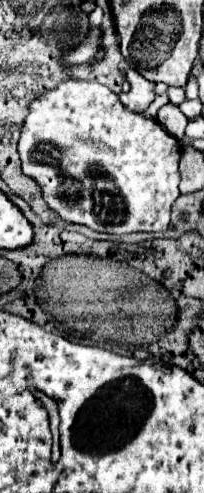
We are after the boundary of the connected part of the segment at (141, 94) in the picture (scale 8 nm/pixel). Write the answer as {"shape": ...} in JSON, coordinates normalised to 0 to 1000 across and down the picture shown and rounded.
{"shape":[[[657,138],[618,142],[618,162],[637,170],[637,187],[588,191],[598,211],[647,227],[706,227],[755,203],[755,166],[686,154]]]}

